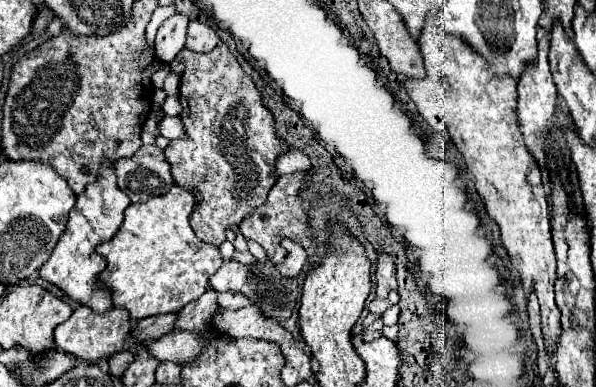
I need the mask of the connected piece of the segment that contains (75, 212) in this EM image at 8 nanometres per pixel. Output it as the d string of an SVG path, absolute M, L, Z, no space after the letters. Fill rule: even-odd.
M104 161L100 177L96 177L92 185L86 185L84 193L78 195L78 201L70 211L66 231L56 243L50 259L40 267L40 275L46 281L58 285L70 299L78 301L80 305L88 305L96 313L104 313L112 307L112 299L108 297L108 293L104 293L104 289L96 285L96 273L100 273L106 267L106 261L102 259L102 255L96 253L96 247L110 241L116 235L124 219L124 209L128 205L130 199L118 187L112 161Z

